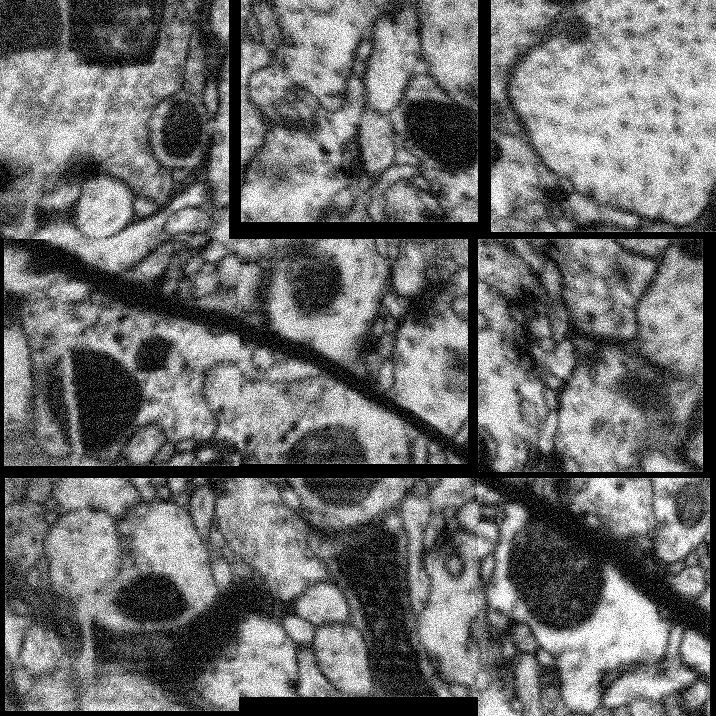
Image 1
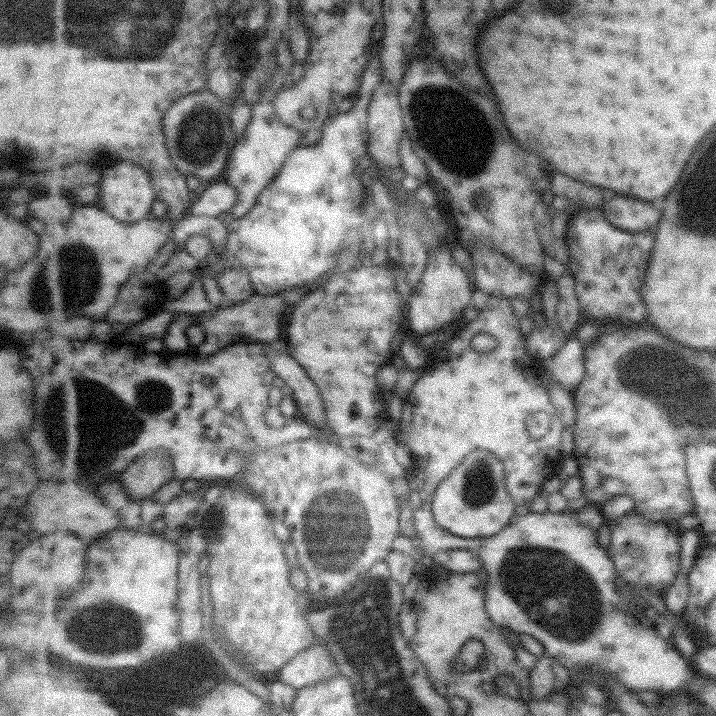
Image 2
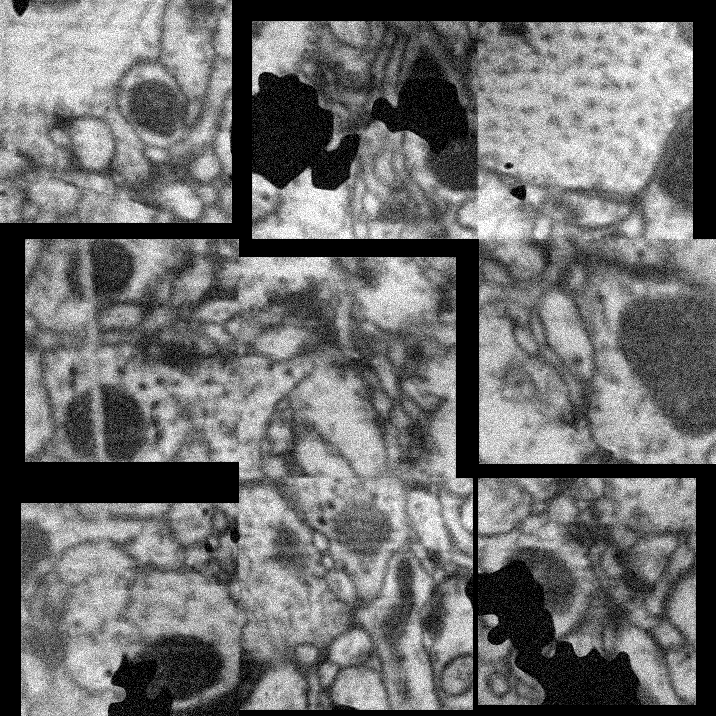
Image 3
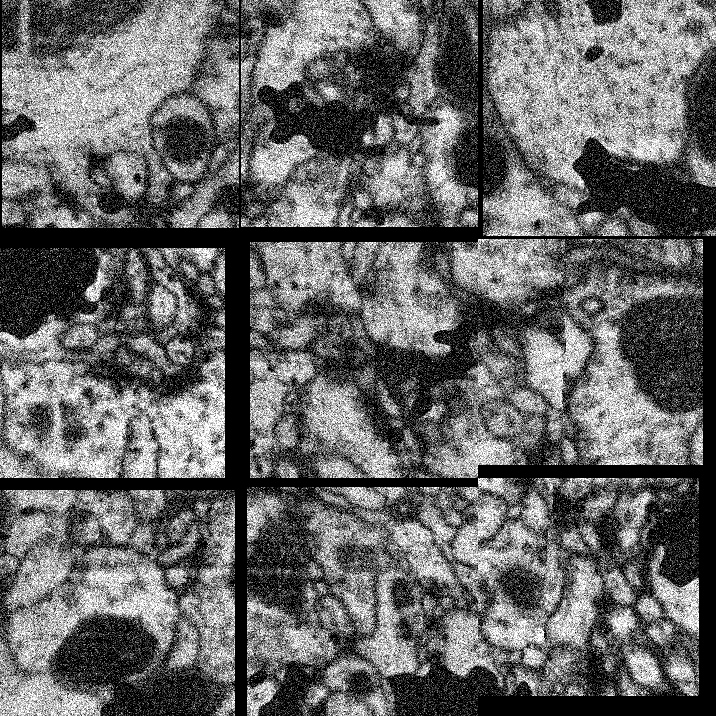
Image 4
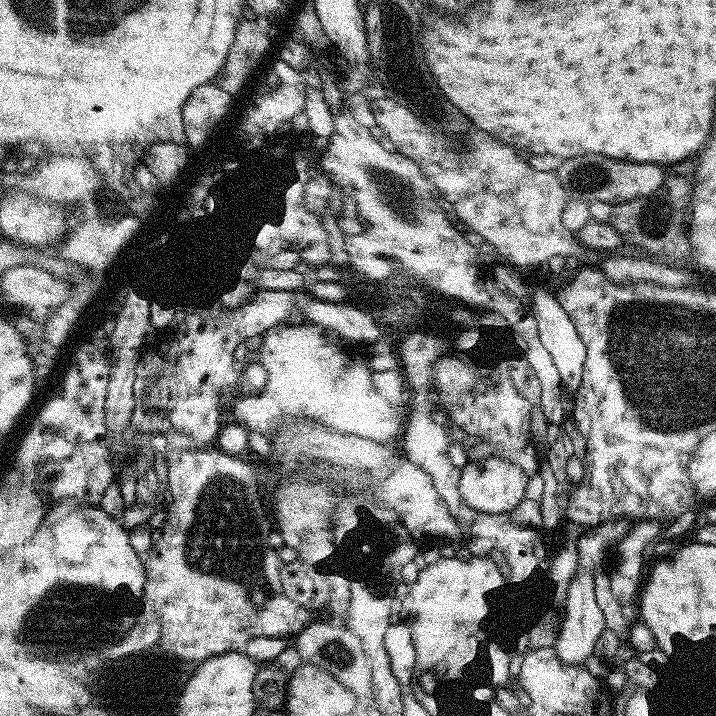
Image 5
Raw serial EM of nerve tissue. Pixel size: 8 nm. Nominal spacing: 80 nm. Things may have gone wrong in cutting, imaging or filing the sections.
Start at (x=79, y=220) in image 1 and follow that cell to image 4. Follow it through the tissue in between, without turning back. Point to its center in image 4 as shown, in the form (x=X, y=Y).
(x=129, y=170)

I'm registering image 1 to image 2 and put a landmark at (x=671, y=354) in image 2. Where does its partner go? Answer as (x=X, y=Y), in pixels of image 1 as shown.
(x=659, y=369)

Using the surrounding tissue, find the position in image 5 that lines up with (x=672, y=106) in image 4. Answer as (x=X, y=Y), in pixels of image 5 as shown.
(x=695, y=109)

